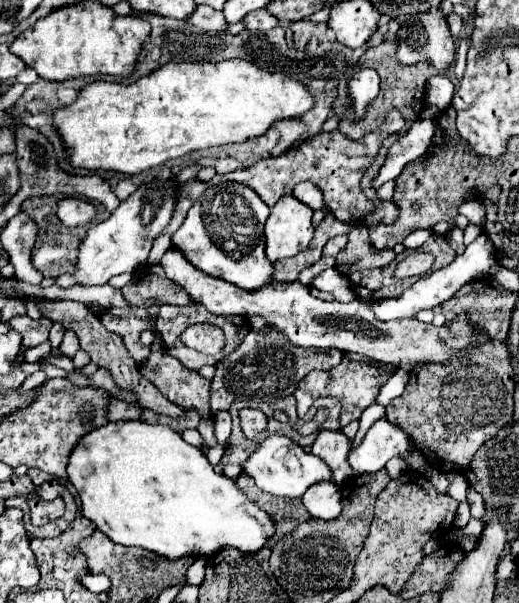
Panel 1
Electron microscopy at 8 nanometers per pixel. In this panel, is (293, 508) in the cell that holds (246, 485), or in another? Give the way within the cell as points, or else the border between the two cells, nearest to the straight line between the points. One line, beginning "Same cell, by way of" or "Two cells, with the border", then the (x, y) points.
Same cell, by way of (287, 509)

